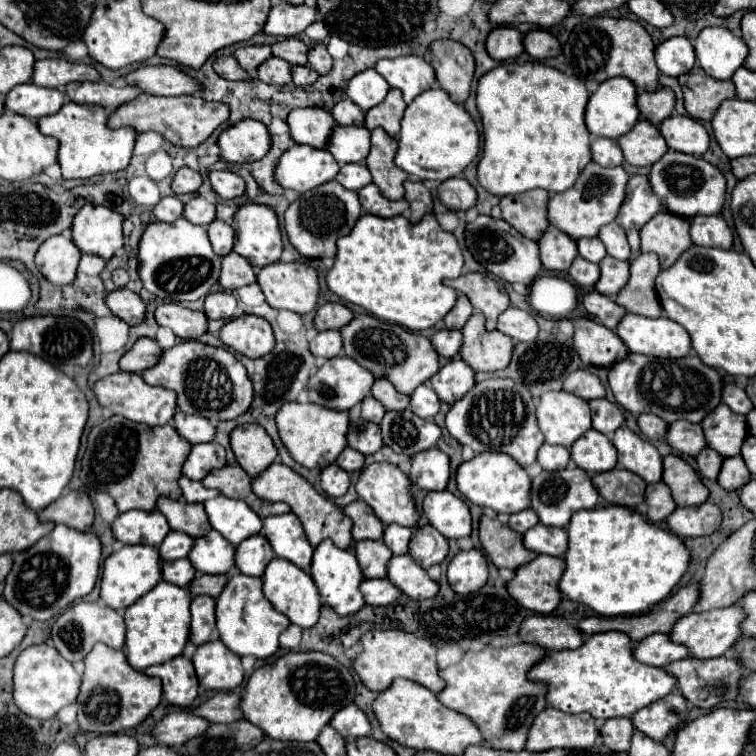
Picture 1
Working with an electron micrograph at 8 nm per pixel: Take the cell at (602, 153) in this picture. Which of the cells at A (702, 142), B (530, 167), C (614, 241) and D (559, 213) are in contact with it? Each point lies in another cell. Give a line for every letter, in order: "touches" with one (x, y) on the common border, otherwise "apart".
A: apart
B: touches (590, 149)
C: apart
D: touches (605, 166)

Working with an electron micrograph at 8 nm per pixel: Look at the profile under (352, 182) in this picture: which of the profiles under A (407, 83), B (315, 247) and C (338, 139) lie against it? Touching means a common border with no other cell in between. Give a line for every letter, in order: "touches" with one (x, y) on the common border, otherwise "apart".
A: apart
B: touches (344, 186)
C: touches (352, 163)

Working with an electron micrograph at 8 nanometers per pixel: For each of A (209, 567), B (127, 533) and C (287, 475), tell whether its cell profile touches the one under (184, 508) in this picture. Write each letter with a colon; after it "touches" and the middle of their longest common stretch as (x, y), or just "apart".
A: touches (204, 534)
B: touches (164, 517)
C: apart

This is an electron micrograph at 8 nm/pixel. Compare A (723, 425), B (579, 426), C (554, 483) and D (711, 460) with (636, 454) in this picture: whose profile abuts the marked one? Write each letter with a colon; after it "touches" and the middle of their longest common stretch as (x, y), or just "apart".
A: apart
B: apart
C: apart
D: apart

